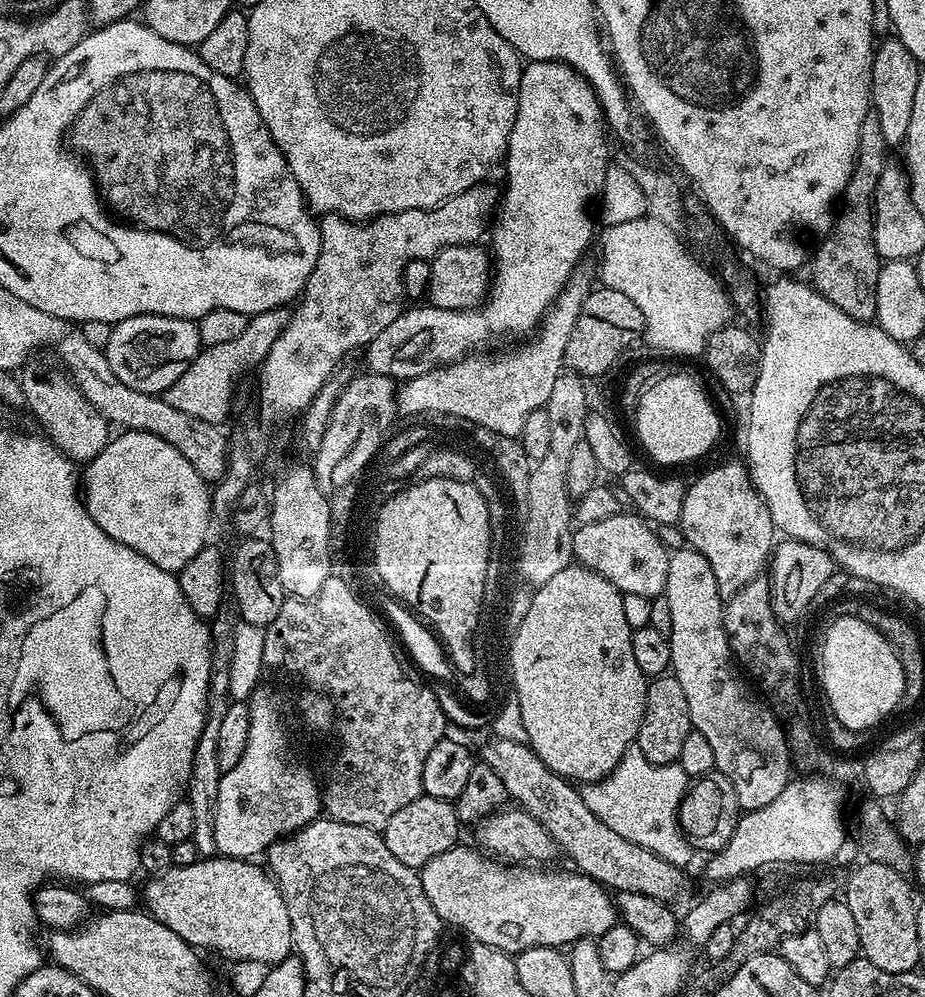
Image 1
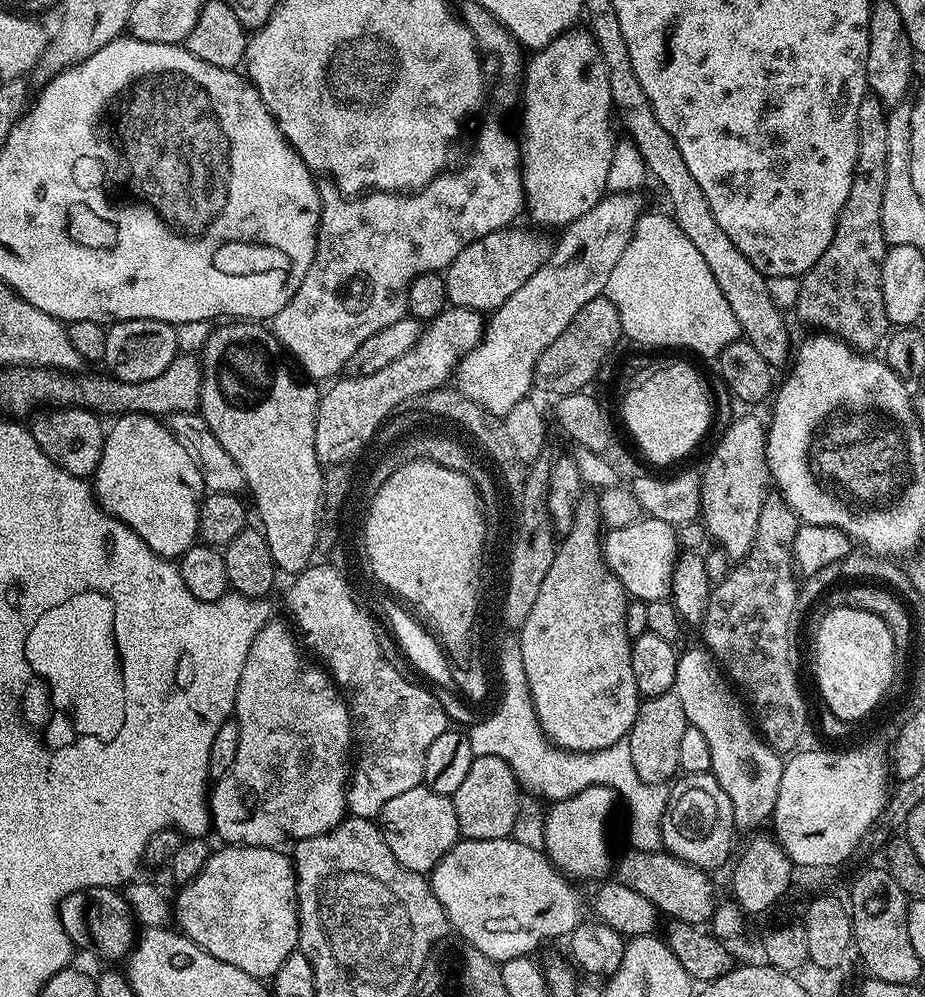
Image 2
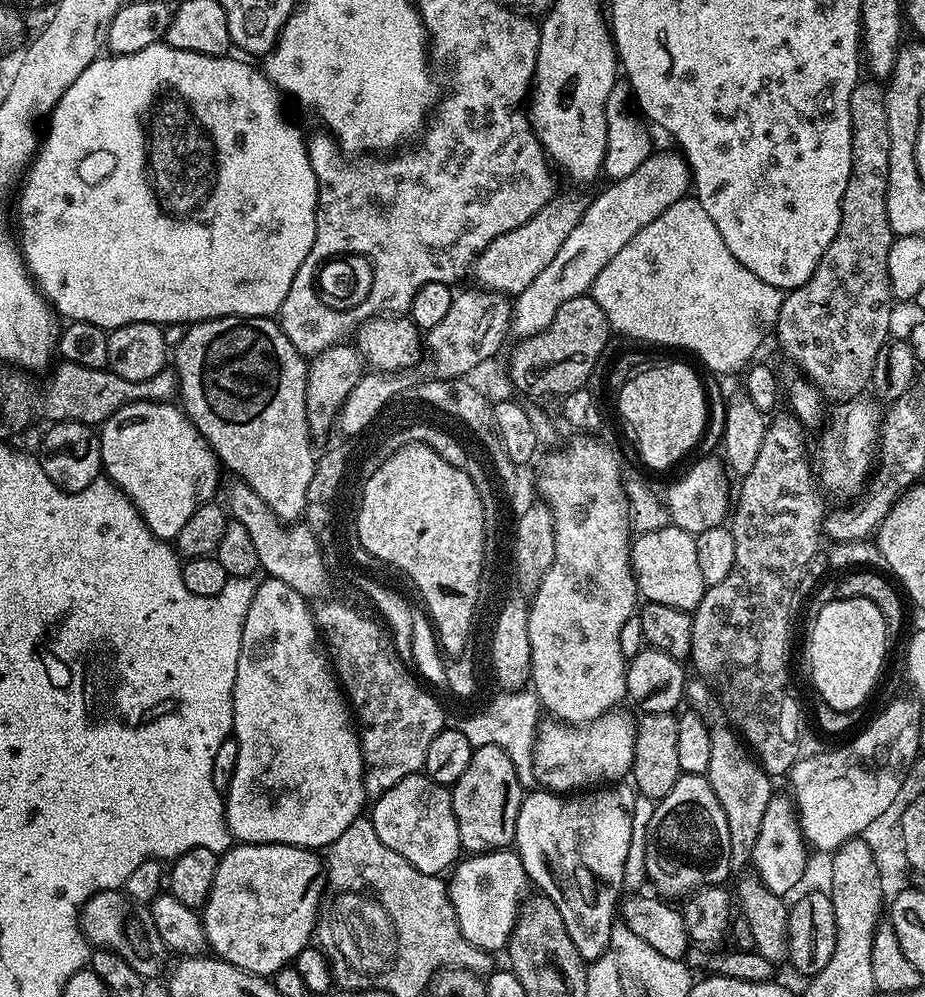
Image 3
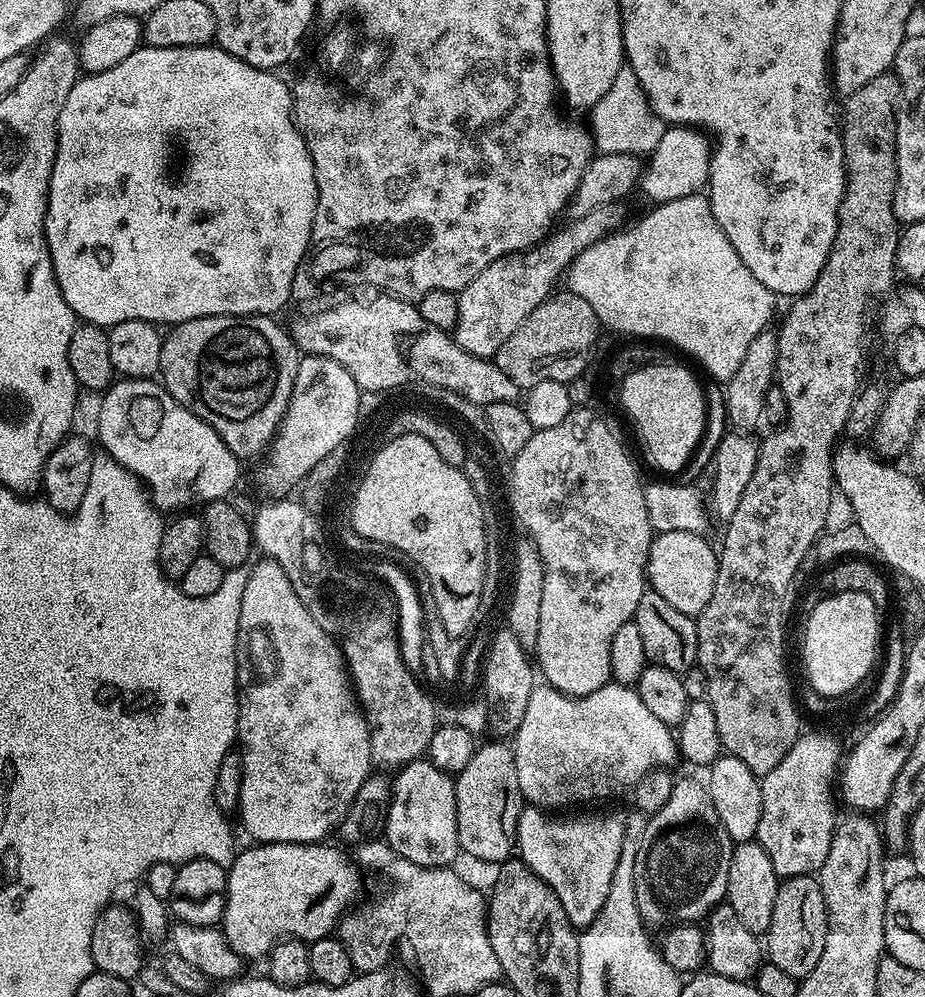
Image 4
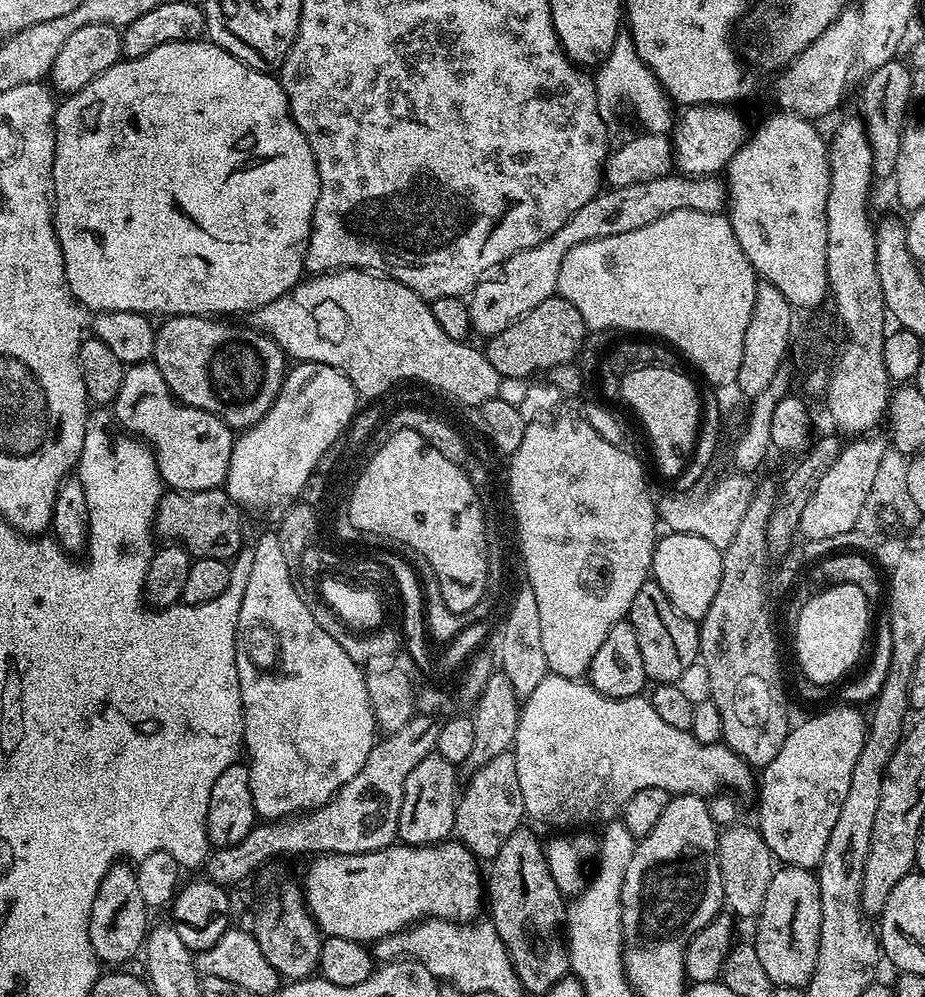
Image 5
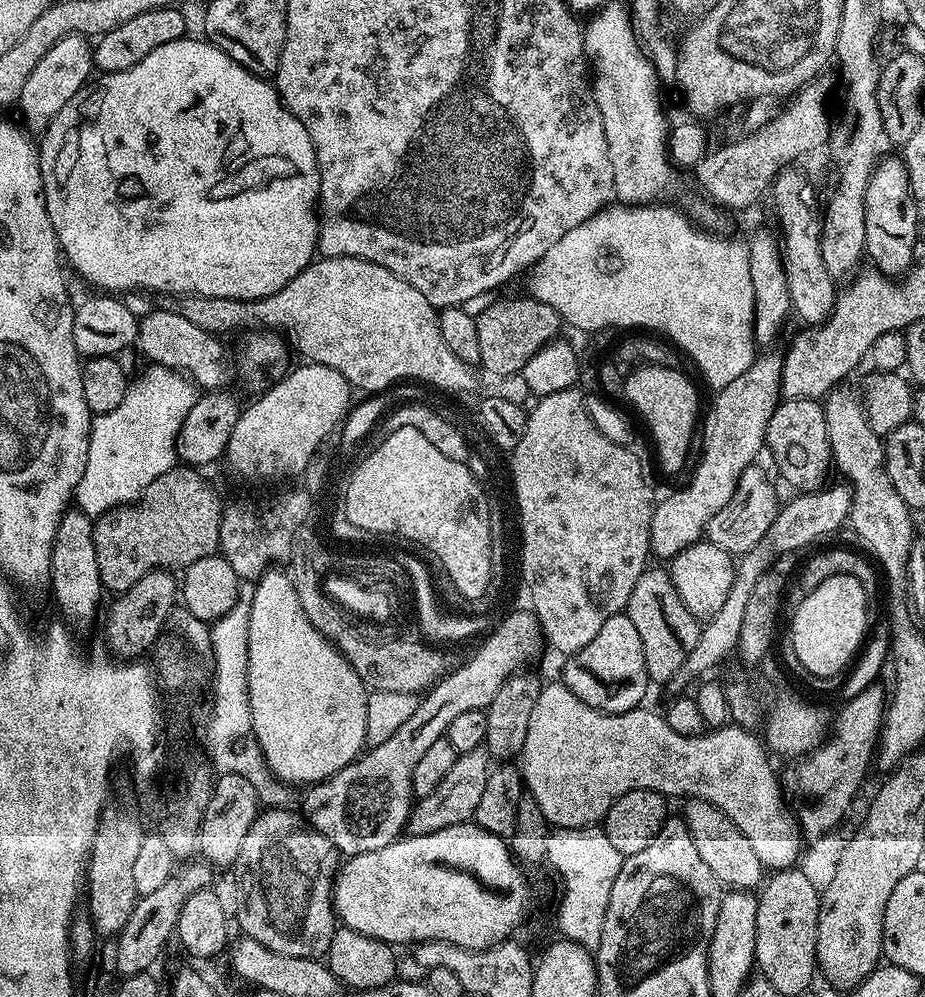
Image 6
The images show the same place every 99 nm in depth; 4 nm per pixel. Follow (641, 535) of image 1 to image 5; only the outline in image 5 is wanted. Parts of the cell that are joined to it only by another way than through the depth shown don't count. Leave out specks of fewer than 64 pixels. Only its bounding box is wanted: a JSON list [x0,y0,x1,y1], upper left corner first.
[651,532,723,622]

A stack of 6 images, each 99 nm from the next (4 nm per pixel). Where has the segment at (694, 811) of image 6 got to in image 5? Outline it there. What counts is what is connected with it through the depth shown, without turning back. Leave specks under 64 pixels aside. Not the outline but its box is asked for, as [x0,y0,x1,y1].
[716,822,774,918]

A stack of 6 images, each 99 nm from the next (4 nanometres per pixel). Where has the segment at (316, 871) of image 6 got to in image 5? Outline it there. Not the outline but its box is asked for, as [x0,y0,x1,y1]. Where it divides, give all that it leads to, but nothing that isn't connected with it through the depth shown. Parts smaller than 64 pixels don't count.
[250,883,322,981]

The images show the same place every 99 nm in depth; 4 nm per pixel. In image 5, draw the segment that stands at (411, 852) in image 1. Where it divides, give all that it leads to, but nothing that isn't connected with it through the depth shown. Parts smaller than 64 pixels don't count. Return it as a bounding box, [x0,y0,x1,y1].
[397,754,457,848]

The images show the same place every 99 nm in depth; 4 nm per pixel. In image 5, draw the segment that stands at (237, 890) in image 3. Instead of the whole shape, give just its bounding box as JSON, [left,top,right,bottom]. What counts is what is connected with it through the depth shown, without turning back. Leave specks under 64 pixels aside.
[302,838,482,942]

